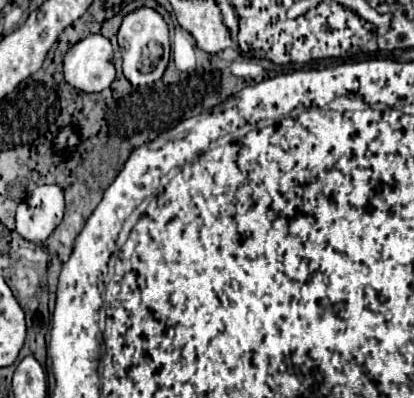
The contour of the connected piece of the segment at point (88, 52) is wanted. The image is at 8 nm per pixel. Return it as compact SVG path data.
M88 35L64 57L64 79L78 91L100 93L116 79L112 45L102 35Z

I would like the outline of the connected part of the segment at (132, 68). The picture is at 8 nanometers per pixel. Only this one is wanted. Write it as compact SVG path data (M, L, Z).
M136 9L134 13L126 15L122 21L122 27L118 31L118 45L124 55L124 75L134 87L152 85L162 79L166 67L168 67L168 55L170 55L170 39L168 39L168 25L154 9Z

